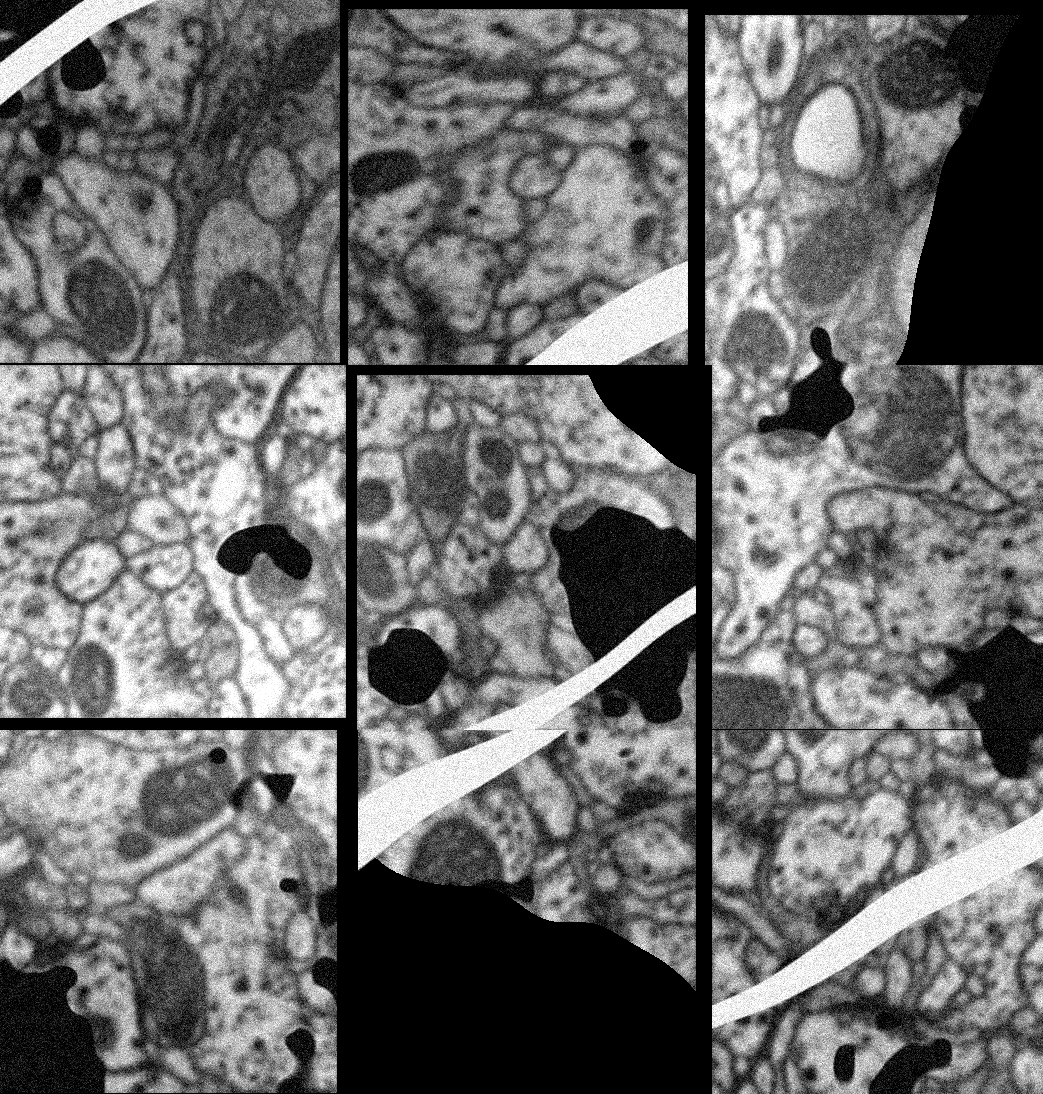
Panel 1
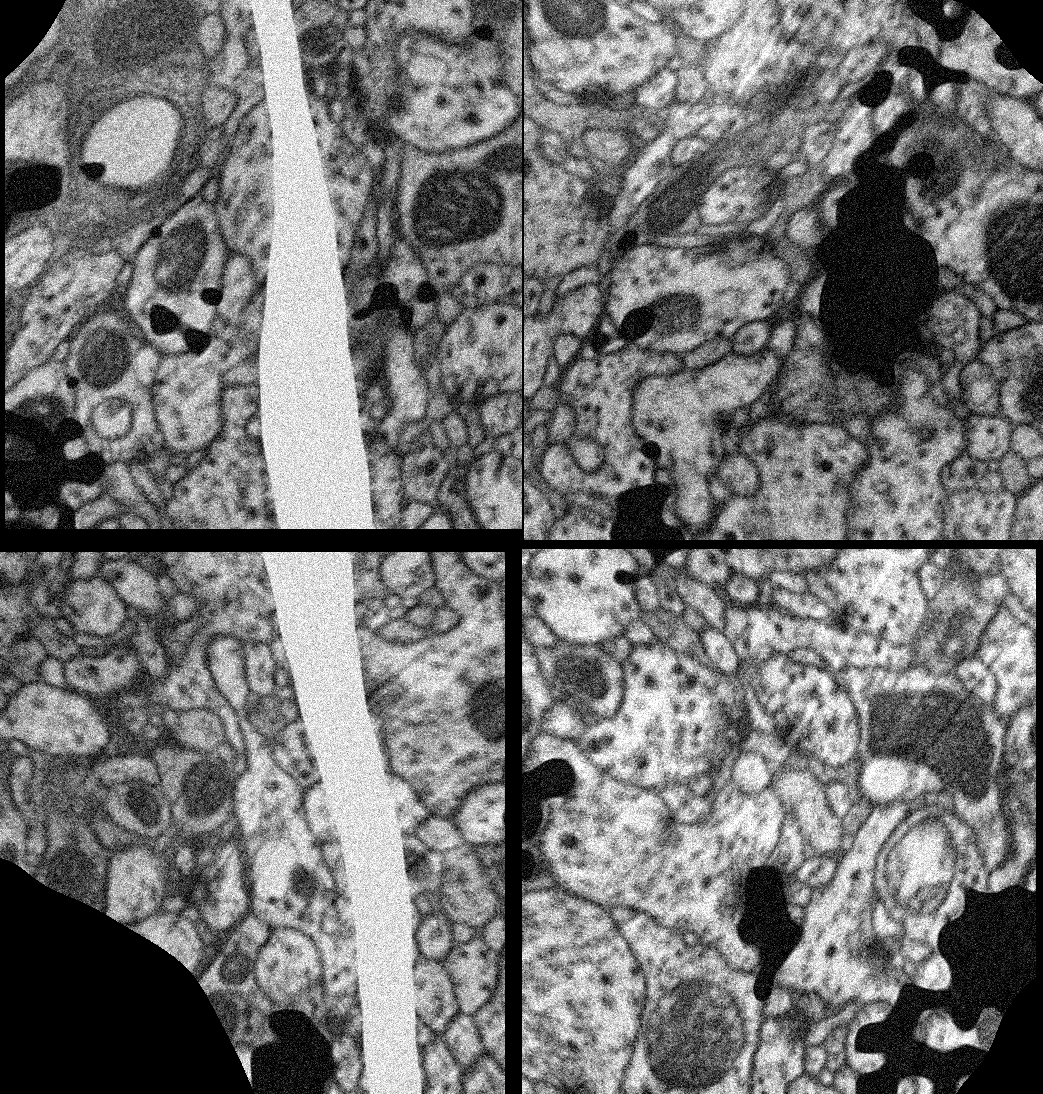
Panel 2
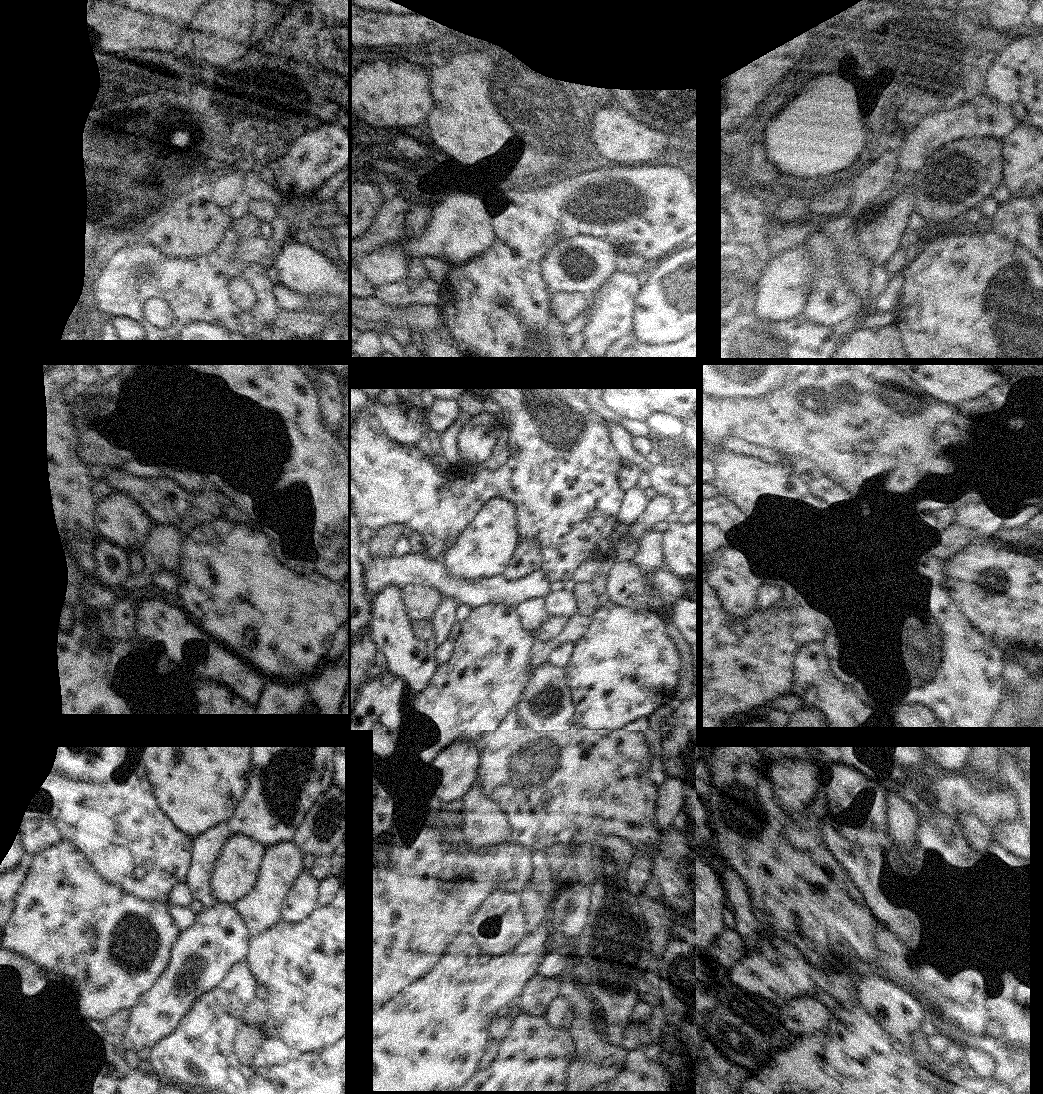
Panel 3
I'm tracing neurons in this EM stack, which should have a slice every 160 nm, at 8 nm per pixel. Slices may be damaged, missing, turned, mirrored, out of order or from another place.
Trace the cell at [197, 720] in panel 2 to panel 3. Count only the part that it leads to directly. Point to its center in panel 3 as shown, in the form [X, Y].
[421, 602]

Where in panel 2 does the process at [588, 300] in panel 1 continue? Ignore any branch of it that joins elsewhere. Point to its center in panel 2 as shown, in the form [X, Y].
[601, 389]

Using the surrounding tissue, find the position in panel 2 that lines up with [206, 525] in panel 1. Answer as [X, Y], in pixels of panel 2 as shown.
[291, 835]

